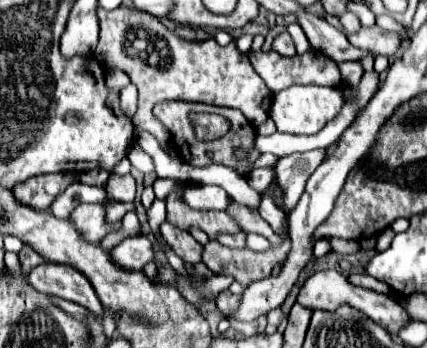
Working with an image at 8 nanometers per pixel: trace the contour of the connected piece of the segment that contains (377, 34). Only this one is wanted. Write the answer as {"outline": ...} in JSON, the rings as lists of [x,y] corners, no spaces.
{"outline":[[[369,27],[369,29],[361,29],[355,35],[347,35],[347,39],[351,41],[351,45],[369,51],[373,55],[385,55],[385,57],[393,57],[401,45],[401,37],[399,33],[391,33],[385,31],[381,27]]]}

